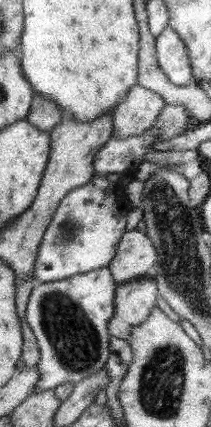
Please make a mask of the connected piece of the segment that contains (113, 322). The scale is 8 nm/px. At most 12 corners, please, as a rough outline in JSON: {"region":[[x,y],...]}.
{"region":[[151,273],[117,284],[111,336],[127,340],[131,328],[157,307]]}

